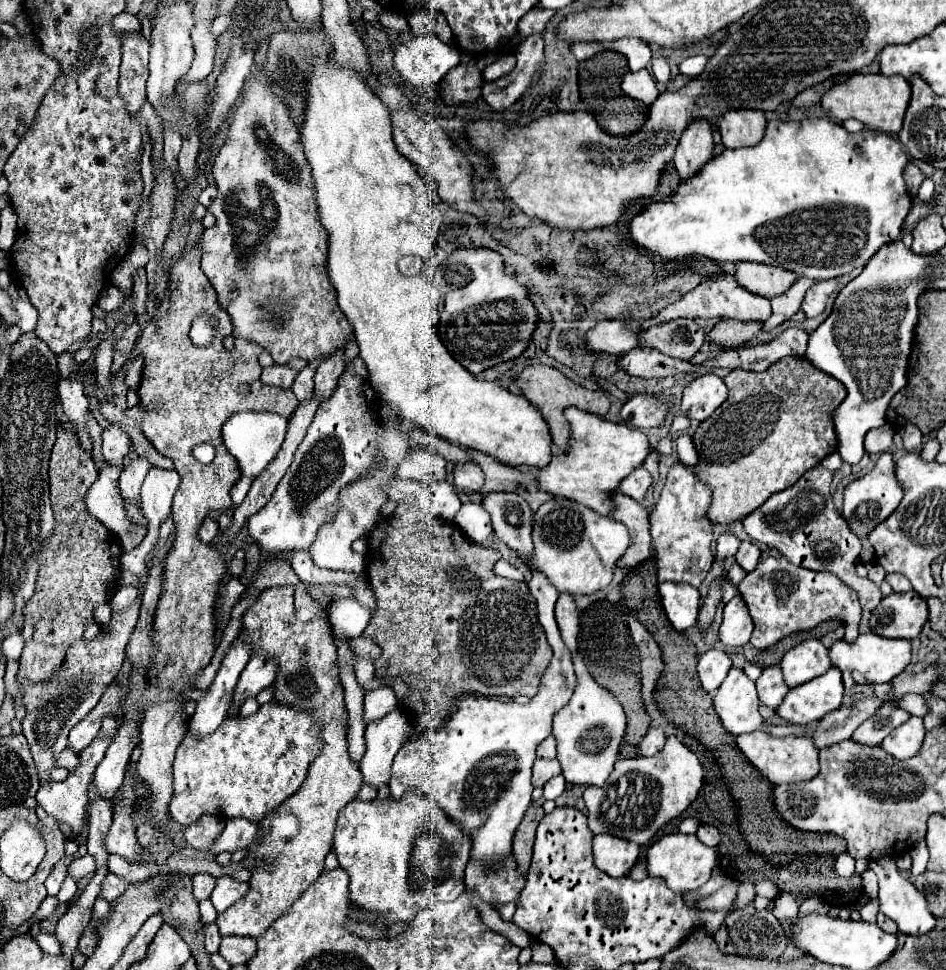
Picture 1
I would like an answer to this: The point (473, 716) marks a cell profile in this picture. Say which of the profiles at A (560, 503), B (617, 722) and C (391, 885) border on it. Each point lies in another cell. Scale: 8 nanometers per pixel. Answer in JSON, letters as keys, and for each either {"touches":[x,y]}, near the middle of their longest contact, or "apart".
{"A":{"touches":[546,579]},"B":{"touches":[571,695]},"C":{"touches":[443,812]}}

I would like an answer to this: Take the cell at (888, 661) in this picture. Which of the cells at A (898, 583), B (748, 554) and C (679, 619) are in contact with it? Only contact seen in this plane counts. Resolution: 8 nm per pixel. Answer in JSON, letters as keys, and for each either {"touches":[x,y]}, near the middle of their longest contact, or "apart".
{"A":"apart","B":"apart","C":"apart"}

